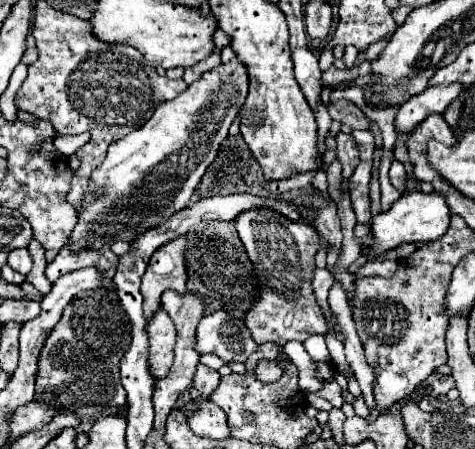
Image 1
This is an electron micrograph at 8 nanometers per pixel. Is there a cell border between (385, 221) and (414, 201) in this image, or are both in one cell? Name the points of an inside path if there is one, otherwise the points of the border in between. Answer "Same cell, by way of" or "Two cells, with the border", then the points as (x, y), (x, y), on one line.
Same cell, by way of (400, 212)

